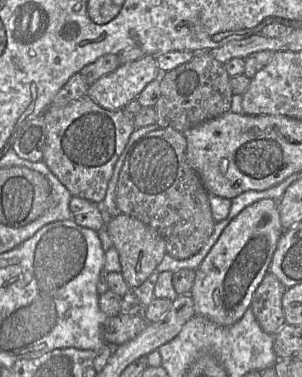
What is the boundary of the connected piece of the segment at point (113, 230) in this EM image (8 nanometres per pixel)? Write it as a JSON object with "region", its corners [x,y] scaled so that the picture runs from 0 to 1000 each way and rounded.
{"region":[[[411,565],[381,573],[351,597],[351,610],[391,666],[407,737],[434,767],[447,767],[474,753],[533,698],[550,674],[550,645],[517,610]]]}

